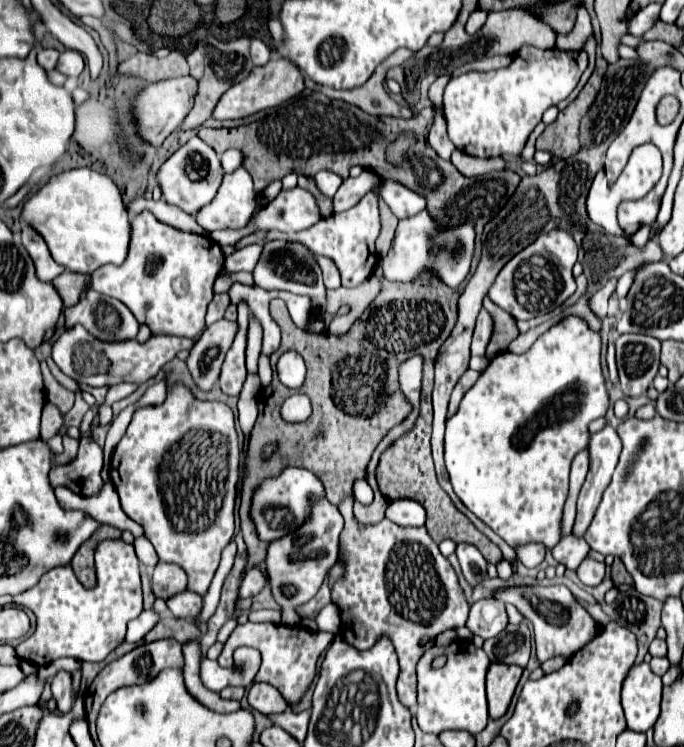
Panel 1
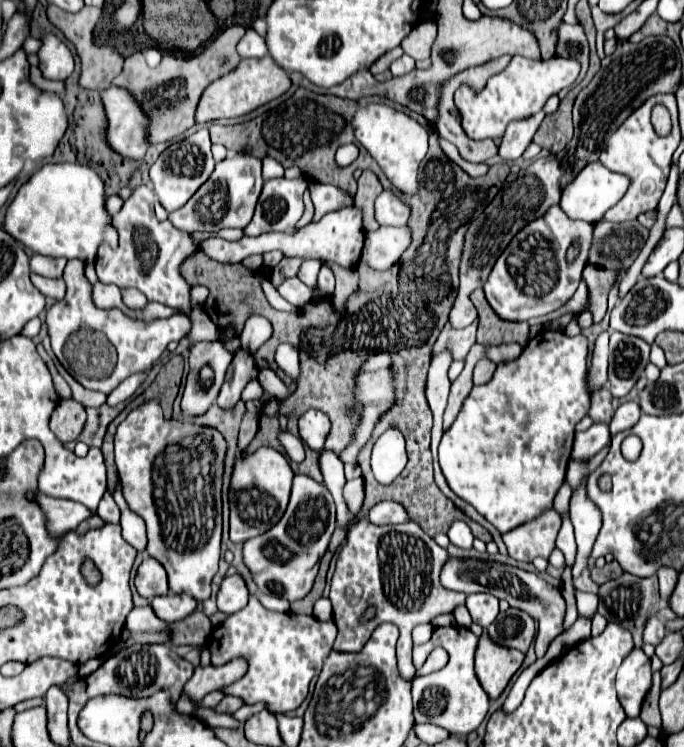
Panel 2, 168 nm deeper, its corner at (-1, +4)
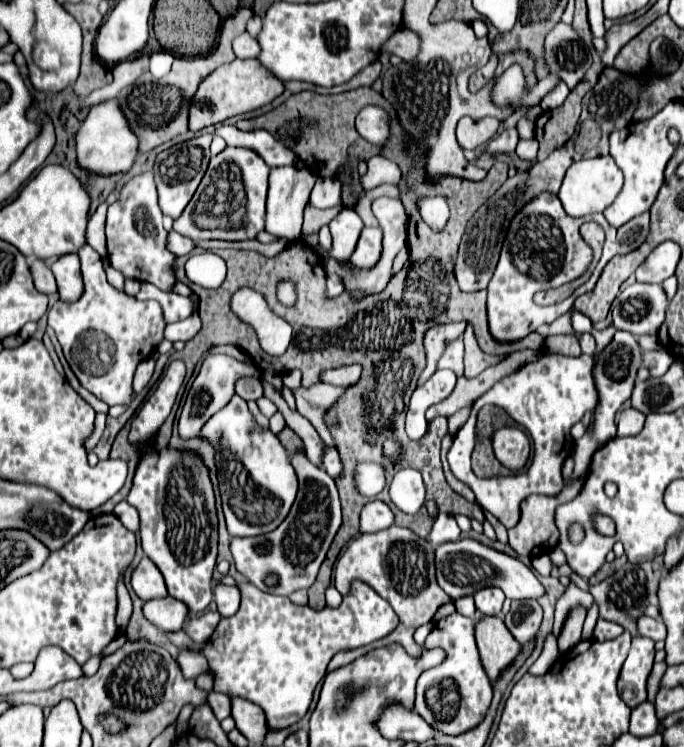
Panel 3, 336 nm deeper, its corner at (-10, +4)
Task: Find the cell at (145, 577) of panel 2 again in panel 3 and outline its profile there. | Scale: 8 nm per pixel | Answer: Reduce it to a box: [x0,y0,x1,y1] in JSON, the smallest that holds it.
[132,556,168,602]

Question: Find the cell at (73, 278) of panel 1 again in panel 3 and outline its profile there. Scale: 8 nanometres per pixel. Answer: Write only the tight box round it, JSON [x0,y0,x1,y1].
[30,260,58,294]

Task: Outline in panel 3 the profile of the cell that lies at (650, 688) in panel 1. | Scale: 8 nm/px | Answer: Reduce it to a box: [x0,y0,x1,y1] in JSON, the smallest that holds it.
[618,636,654,708]

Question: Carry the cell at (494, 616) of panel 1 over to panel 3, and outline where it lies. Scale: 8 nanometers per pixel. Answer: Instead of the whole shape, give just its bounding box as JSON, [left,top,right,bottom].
[474,588,504,616]

